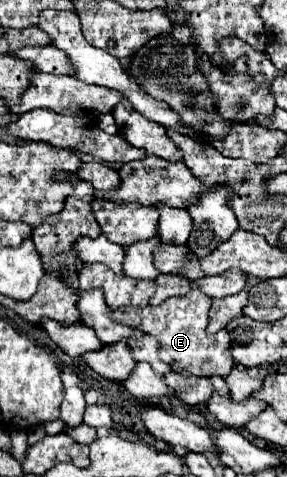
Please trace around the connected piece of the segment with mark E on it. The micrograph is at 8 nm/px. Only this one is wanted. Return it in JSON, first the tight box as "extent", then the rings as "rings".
{"extent":[112,290,234,376],"rings":[[[190,290],[186,296],[174,296],[160,306],[128,306],[112,310],[116,322],[126,324],[130,328],[140,328],[146,334],[154,336],[160,342],[160,358],[172,366],[174,372],[186,372],[194,376],[228,376],[234,368],[234,360],[230,356],[230,334],[220,330],[216,334],[208,334],[208,308],[212,300],[198,292]]]}

